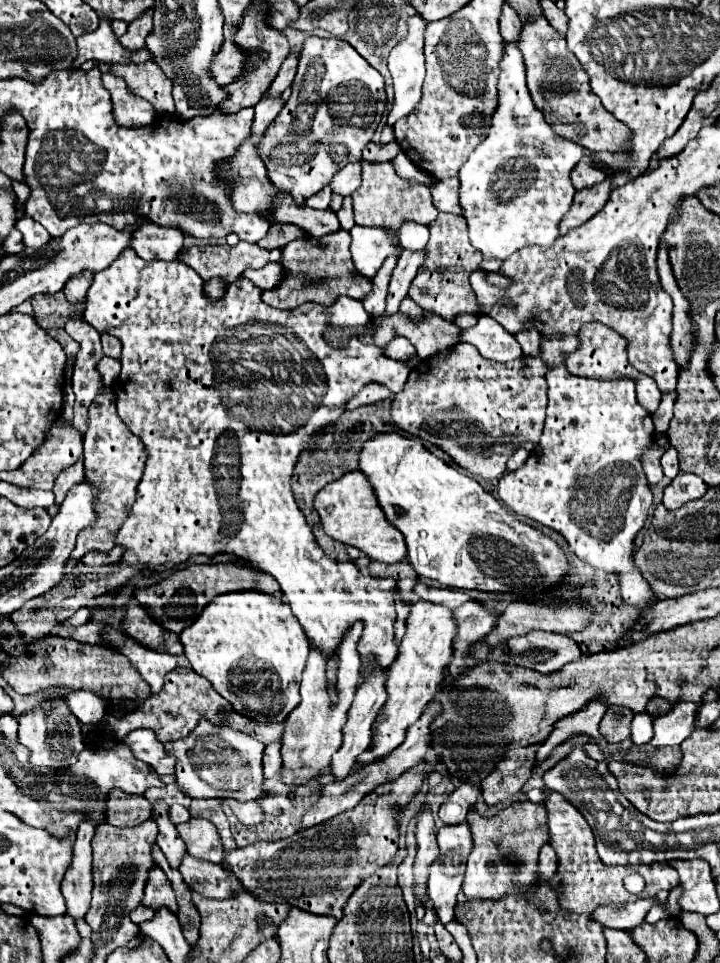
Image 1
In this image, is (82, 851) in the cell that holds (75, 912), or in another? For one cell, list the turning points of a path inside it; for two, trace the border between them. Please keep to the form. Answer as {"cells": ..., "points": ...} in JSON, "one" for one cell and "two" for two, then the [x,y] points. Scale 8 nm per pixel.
{"cells":"one","points":[[83,882]]}

